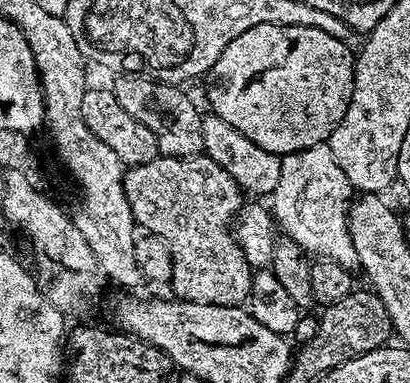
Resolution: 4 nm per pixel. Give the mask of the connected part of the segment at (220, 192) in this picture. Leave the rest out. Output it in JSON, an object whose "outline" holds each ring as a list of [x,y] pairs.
{"outline":[[[201,152],[192,154],[188,158],[170,158],[161,156],[150,160],[146,164],[138,164],[137,166],[129,166],[124,171],[124,192],[125,198],[129,201],[130,210],[133,212],[133,220],[141,231],[160,237],[166,242],[169,248],[169,254],[172,257],[172,278],[170,290],[173,290],[175,297],[181,302],[197,302],[198,304],[218,304],[219,306],[239,306],[247,303],[248,293],[252,287],[252,275],[254,269],[247,262],[246,256],[243,255],[242,248],[235,242],[235,236],[232,234],[232,222],[235,220],[242,203],[242,191],[239,184],[230,176],[230,172],[226,172],[218,164],[214,164],[214,160],[208,158],[207,153]]]}

